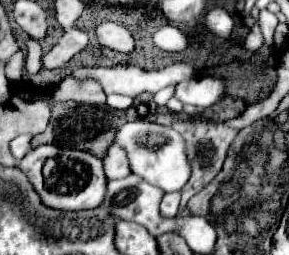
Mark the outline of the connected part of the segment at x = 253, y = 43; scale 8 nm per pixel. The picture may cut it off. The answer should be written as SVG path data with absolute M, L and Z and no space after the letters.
M253 26L245 39L244 46L250 52L255 52L264 43L264 38L260 30L260 26Z

